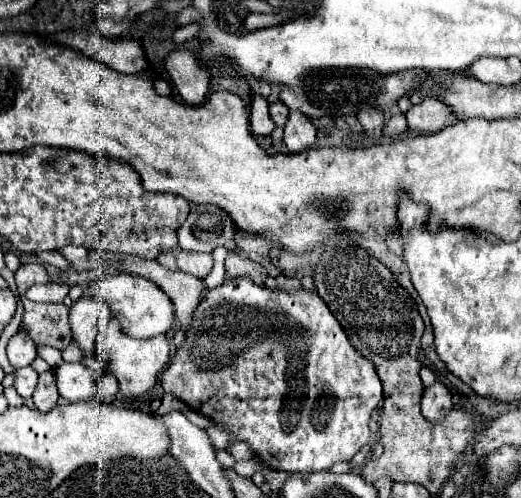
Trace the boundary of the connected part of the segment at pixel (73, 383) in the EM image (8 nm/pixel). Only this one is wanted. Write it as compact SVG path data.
M81 362L61 364L55 368L53 376L55 376L59 396L69 402L91 400L99 392L99 386L97 386L99 374L83 366Z

